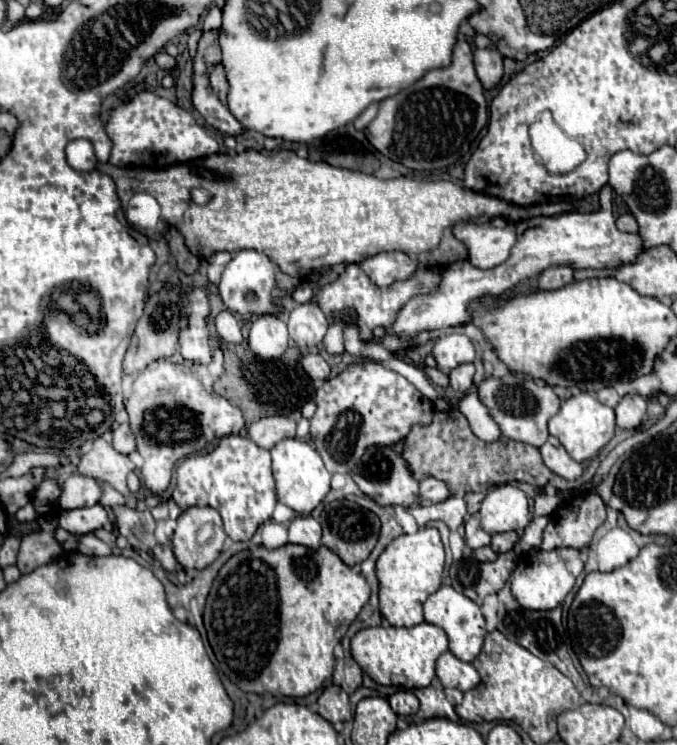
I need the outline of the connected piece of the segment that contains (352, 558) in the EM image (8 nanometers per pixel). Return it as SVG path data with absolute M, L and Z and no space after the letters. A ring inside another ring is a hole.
M337 502L337 504L325 506L319 522L323 526L321 544L331 548L333 552L337 552L343 558L343 562L347 562L347 566L355 566L355 562L363 562L369 556L371 548L375 546L375 542L379 538L379 528L381 528L379 518L371 510L365 510L355 502L341 502L341 504Z

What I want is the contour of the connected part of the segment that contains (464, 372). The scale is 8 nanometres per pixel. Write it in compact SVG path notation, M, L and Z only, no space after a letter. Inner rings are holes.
M461 364L461 366L453 368L449 372L451 388L459 390L459 392L467 392L473 386L473 374L475 374L475 366L473 364Z

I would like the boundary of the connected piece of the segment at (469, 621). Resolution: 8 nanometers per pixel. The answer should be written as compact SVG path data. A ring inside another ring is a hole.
M441 586L435 594L431 594L425 600L423 616L425 616L425 622L441 626L445 630L445 634L449 638L449 652L455 658L459 658L463 662L473 662L477 658L487 630L485 630L485 618L481 614L481 608L473 600L469 600L467 596L461 596L451 586Z

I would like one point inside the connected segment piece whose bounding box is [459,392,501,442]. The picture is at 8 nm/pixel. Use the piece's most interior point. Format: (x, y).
(481, 420)

